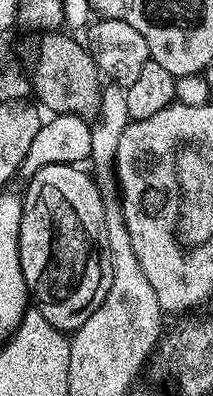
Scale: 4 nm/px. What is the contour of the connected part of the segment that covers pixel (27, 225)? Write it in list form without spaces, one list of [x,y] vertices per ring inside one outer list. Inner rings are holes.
[[[42,165],[40,171],[36,171],[25,182],[26,189],[22,193],[22,218],[20,219],[20,267],[24,267],[24,279],[30,288],[33,304],[52,323],[52,327],[63,331],[73,331],[88,323],[92,311],[104,303],[104,295],[108,295],[108,287],[112,287],[112,263],[110,252],[106,249],[106,228],[104,227],[104,203],[102,193],[98,190],[98,182],[90,177],[78,165]]]

